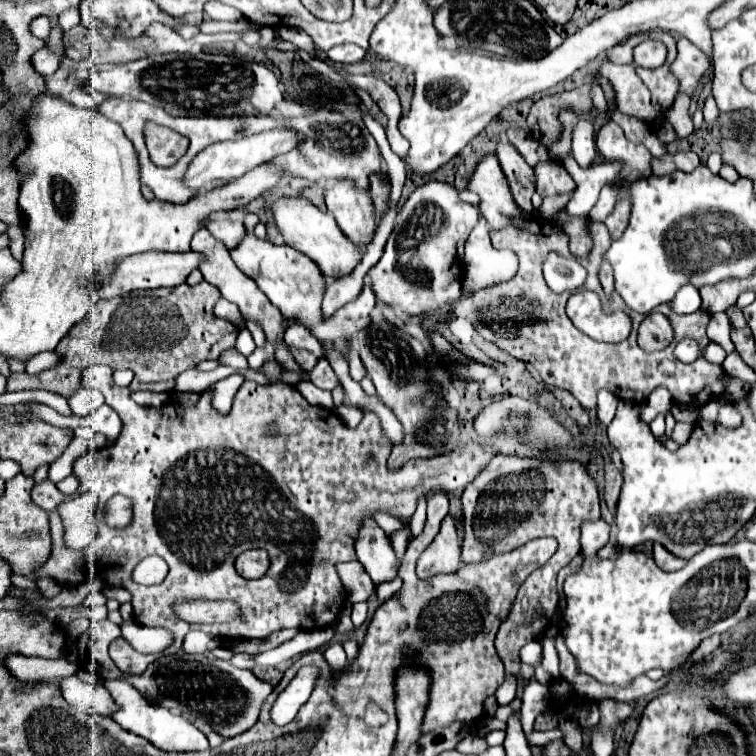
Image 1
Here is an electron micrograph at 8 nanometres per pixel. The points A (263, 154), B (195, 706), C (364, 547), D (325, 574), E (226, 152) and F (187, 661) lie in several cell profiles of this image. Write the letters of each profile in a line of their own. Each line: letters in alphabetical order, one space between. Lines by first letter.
A E
B F
C
D

